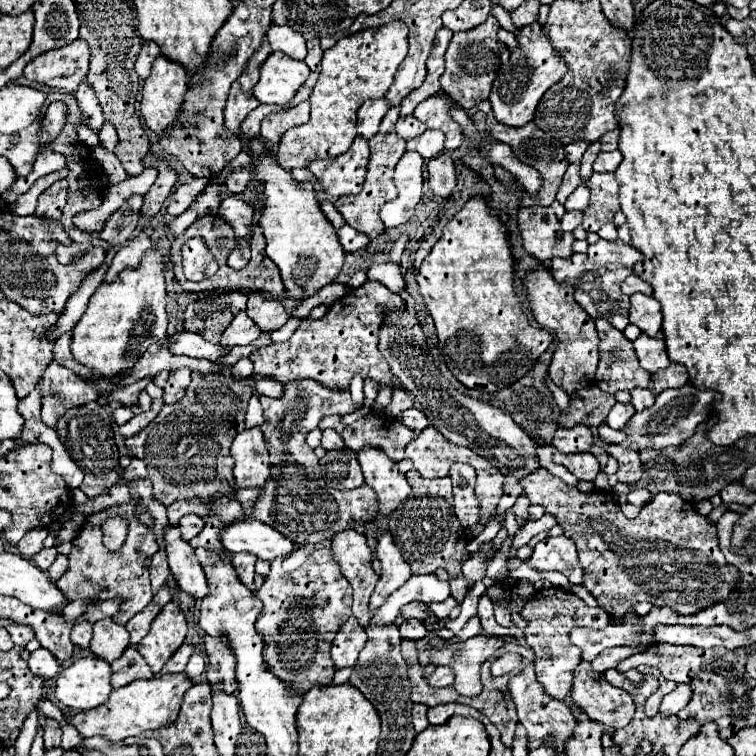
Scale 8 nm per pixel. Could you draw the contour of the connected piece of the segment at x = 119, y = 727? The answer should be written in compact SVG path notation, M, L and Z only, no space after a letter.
M181 672L181 674L167 674L151 680L135 680L123 688L117 688L111 692L109 700L93 708L89 712L79 712L69 718L69 722L79 730L83 738L91 736L103 736L107 740L125 740L129 736L137 736L143 730L159 730L163 726L169 726L175 722L179 708L183 704L183 694L193 686L193 682Z

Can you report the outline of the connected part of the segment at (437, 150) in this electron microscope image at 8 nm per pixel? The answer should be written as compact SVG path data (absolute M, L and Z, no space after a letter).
M425 130L421 136L407 140L407 150L415 150L425 160L431 160L443 152L443 142L445 134L441 130Z

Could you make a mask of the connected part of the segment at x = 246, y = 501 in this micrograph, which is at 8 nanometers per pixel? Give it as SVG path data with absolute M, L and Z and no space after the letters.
M245 488L245 490L237 490L237 492L235 492L235 496L237 496L237 500L243 504L243 512L245 512L247 516L251 516L251 510L253 510L257 498L259 498L259 492L261 492L259 488Z

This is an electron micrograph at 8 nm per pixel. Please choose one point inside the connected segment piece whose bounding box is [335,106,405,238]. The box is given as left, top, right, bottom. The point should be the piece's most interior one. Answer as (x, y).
(361, 212)

